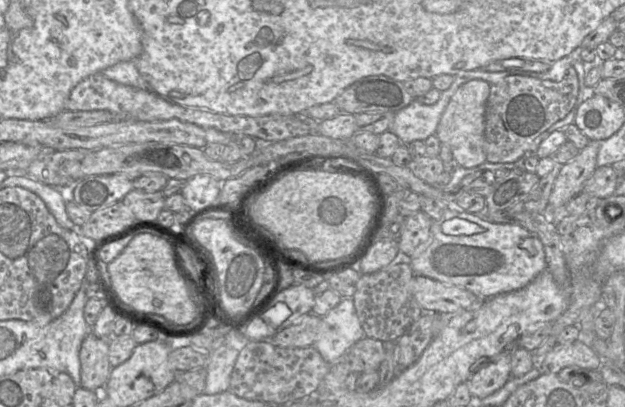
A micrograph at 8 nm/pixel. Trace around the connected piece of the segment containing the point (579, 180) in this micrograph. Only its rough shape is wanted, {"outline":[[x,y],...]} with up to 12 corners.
{"outline":[[590,140],[562,166],[549,209],[582,192],[597,168],[600,141]]}

